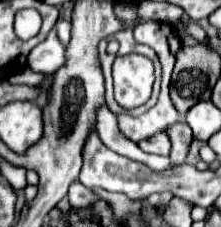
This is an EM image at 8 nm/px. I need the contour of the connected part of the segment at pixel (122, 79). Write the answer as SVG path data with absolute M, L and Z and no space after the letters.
M138 54L118 56L112 66L114 98L124 110L142 106L150 98L154 82L154 66L148 58Z

